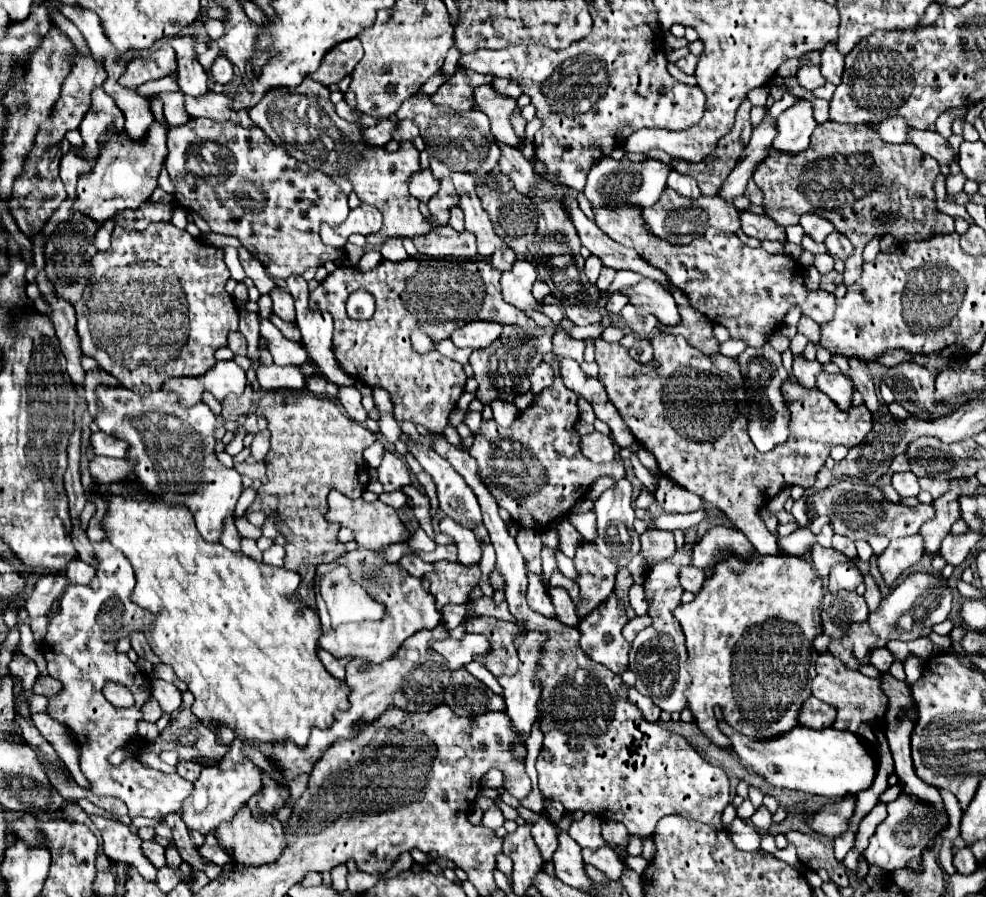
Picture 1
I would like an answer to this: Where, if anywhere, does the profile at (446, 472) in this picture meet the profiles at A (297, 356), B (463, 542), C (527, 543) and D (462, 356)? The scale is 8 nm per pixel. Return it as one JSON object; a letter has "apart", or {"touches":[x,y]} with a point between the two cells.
{"A":"apart","B":{"touches":[458,522]},"C":"apart","D":"apart"}

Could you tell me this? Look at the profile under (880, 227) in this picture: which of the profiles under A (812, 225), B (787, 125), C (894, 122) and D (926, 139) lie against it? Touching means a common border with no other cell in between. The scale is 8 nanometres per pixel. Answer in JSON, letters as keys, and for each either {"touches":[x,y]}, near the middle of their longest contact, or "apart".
{"A":{"touches":[819,216]},"B":{"touches":[798,152]},"C":{"touches":[881,137]},"D":{"touches":[923,152]}}

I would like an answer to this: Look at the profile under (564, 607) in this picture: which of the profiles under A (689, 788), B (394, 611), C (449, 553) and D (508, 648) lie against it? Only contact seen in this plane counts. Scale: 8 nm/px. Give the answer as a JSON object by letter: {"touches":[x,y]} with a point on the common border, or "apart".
{"A":{"touches":[565,624]},"B":"apart","C":"apart","D":"apart"}

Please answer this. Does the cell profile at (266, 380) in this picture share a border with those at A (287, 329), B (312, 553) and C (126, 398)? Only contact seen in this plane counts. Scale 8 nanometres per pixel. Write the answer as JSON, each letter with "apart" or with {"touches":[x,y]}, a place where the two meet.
{"A":"apart","B":{"touches":[283,390]},"C":"apart"}

